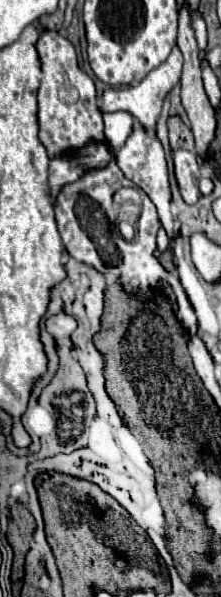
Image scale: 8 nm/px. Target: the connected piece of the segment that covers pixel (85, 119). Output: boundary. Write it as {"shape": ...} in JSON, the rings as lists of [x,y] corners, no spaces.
{"shape":[[[42,31],[36,47],[42,61],[42,85],[38,89],[40,141],[46,145],[48,155],[52,157],[64,149],[80,147],[90,139],[104,141],[104,125],[96,103],[94,81],[78,67],[72,43],[58,31]]]}

